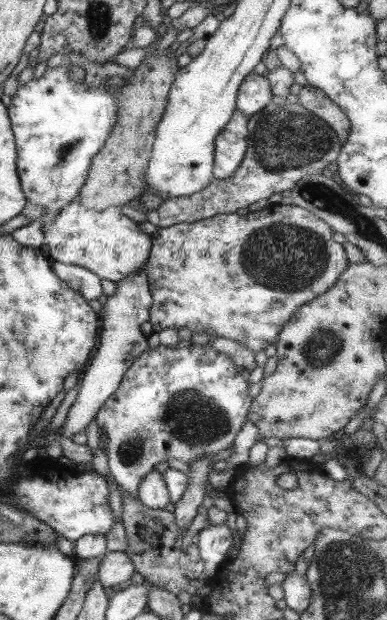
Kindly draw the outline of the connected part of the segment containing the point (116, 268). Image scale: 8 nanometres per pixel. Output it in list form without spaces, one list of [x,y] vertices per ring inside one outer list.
[[[80,198],[62,208],[52,221],[42,224],[42,232],[45,238],[43,251],[51,262],[80,265],[114,283],[142,271],[153,246],[151,236],[144,234],[138,223],[124,216],[121,207],[106,208],[102,212],[88,210],[80,203]]]

